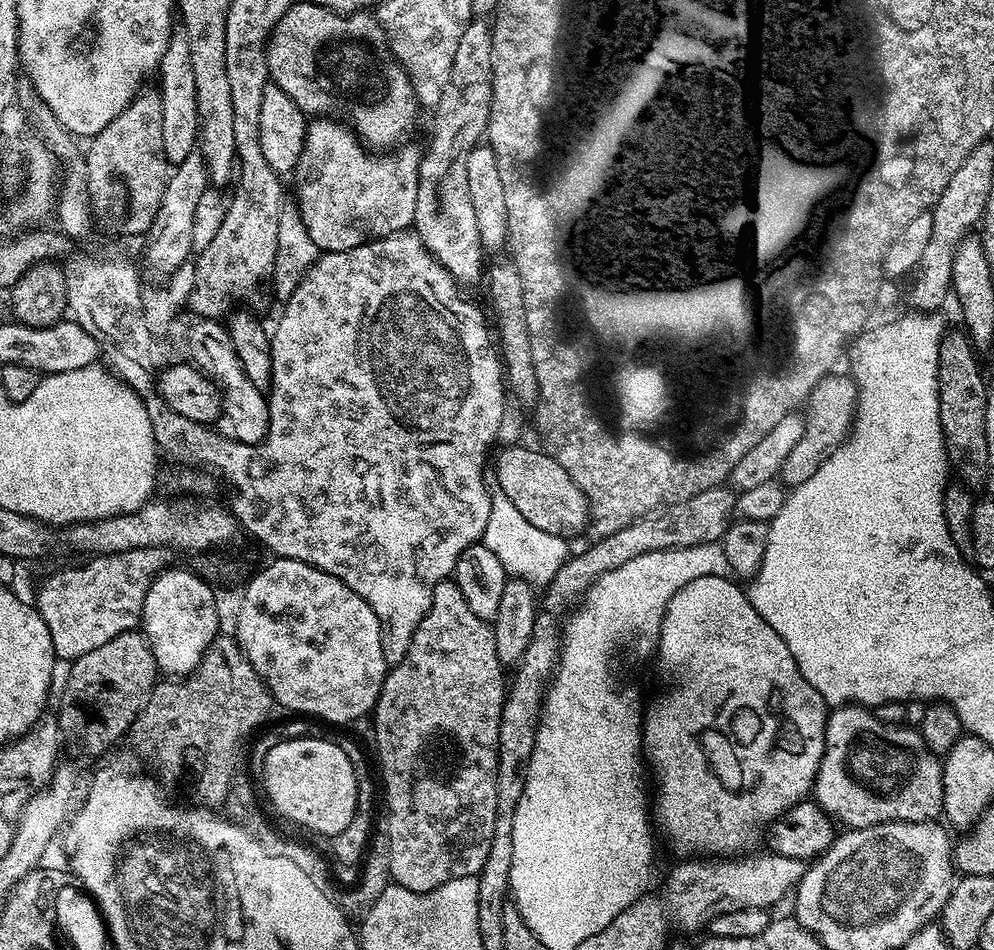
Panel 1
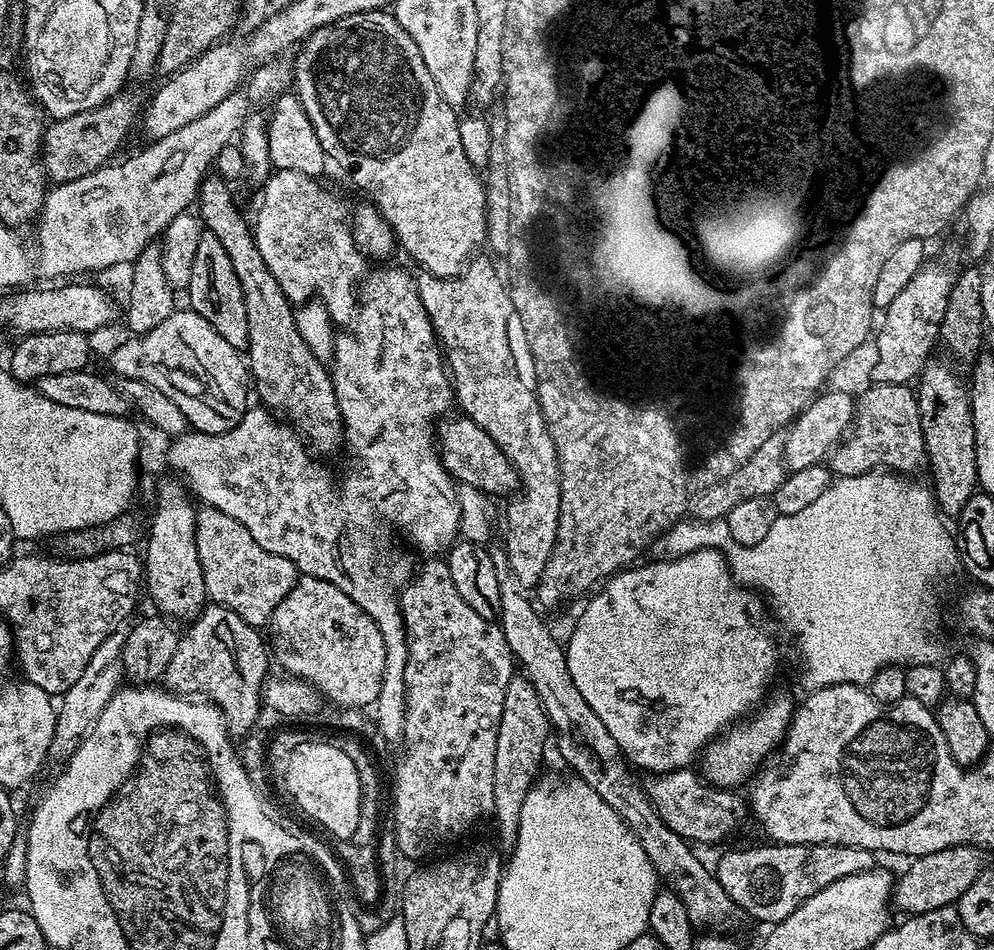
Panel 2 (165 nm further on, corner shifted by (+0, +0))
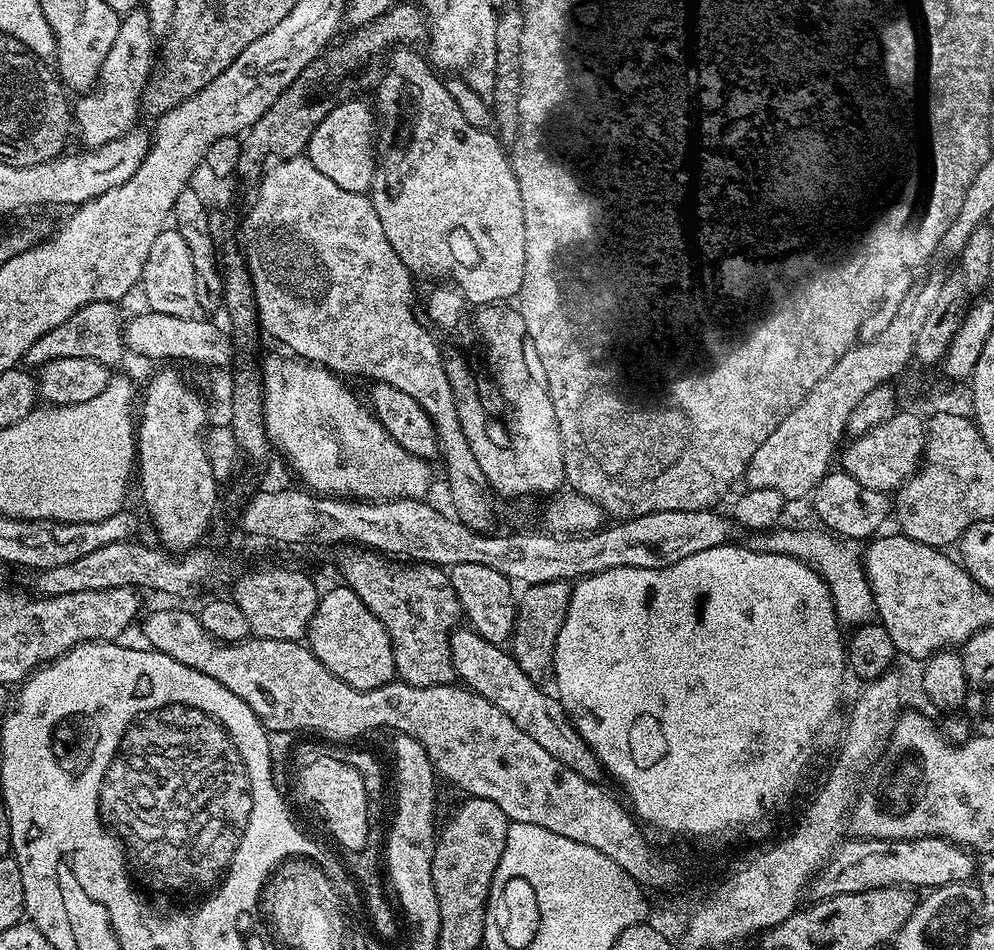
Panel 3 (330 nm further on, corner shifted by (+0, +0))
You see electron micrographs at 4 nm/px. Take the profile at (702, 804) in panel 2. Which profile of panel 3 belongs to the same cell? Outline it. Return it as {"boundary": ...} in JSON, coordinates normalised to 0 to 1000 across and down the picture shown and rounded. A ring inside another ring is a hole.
{"boundary":[[[463,659],[453,672],[453,688],[462,719],[472,728],[479,728],[501,743],[501,747],[505,747],[505,752],[509,752],[509,756],[513,756],[513,760],[517,760],[517,764],[525,768],[525,773],[533,773],[533,777],[537,777],[537,781],[541,781],[545,789],[557,794],[557,798],[573,806],[577,815],[586,815],[586,819],[591,821],[605,820],[604,801],[600,799],[596,786],[584,776],[581,768],[575,763],[562,736],[554,727],[546,728],[544,721],[534,716],[525,705],[525,701],[521,701],[510,681],[493,677],[480,665],[476,665],[474,660]]]}

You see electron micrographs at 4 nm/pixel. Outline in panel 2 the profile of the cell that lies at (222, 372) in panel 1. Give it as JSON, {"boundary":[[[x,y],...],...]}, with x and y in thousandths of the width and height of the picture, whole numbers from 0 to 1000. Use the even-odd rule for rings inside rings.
{"boundary":[[[178,326],[167,335],[167,339],[155,343],[155,347],[128,356],[126,362],[119,363],[113,371],[113,387],[122,392],[126,401],[142,400],[163,411],[183,432],[188,445],[198,455],[214,459],[230,455],[241,446],[237,443],[237,434],[217,417],[217,404],[222,406],[222,400],[213,400],[209,392],[201,389],[198,380],[197,371],[229,371],[229,366],[225,366],[227,356],[223,356],[207,335],[192,326]]]}

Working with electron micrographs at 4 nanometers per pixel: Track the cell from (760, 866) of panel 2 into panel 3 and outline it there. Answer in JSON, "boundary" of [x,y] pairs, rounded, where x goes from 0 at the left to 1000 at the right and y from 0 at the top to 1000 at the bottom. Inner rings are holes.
{"boundary":[[[933,880],[923,884],[855,884],[826,913],[823,921],[816,927],[815,939],[818,939],[818,944],[842,943],[848,939],[870,939],[880,935],[911,934],[919,937],[937,937],[950,931],[977,927],[984,914],[975,894],[949,884],[947,880]]]}

